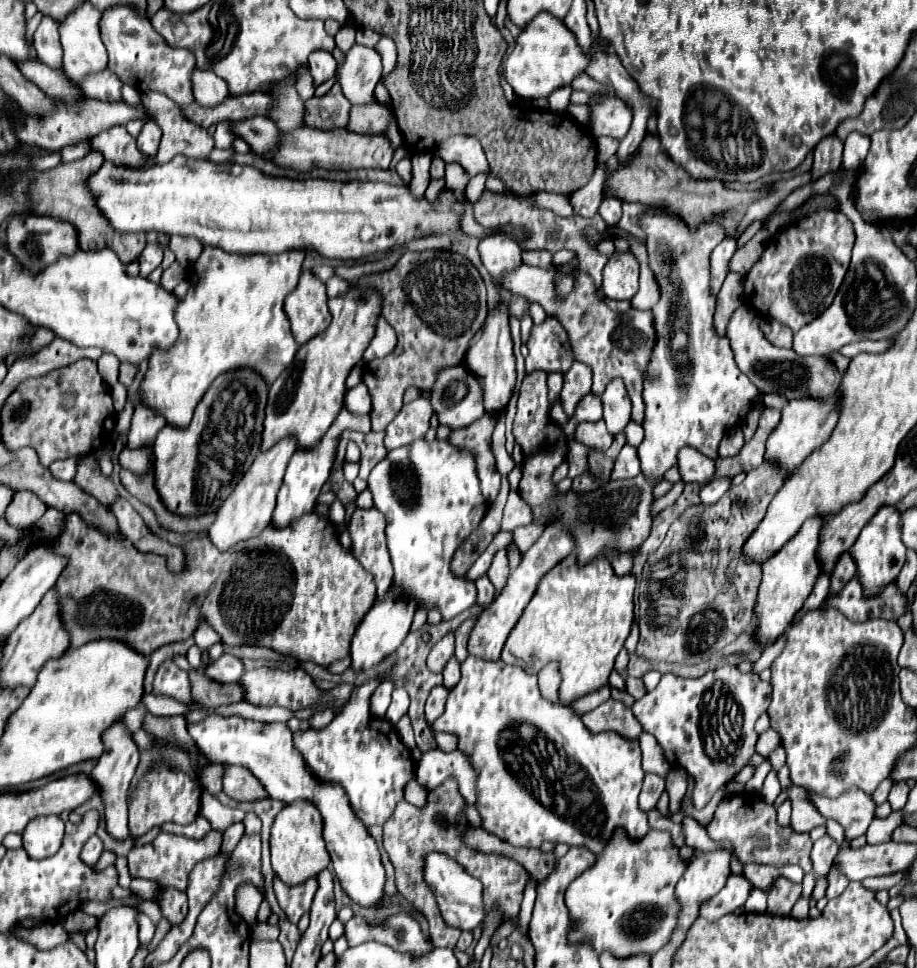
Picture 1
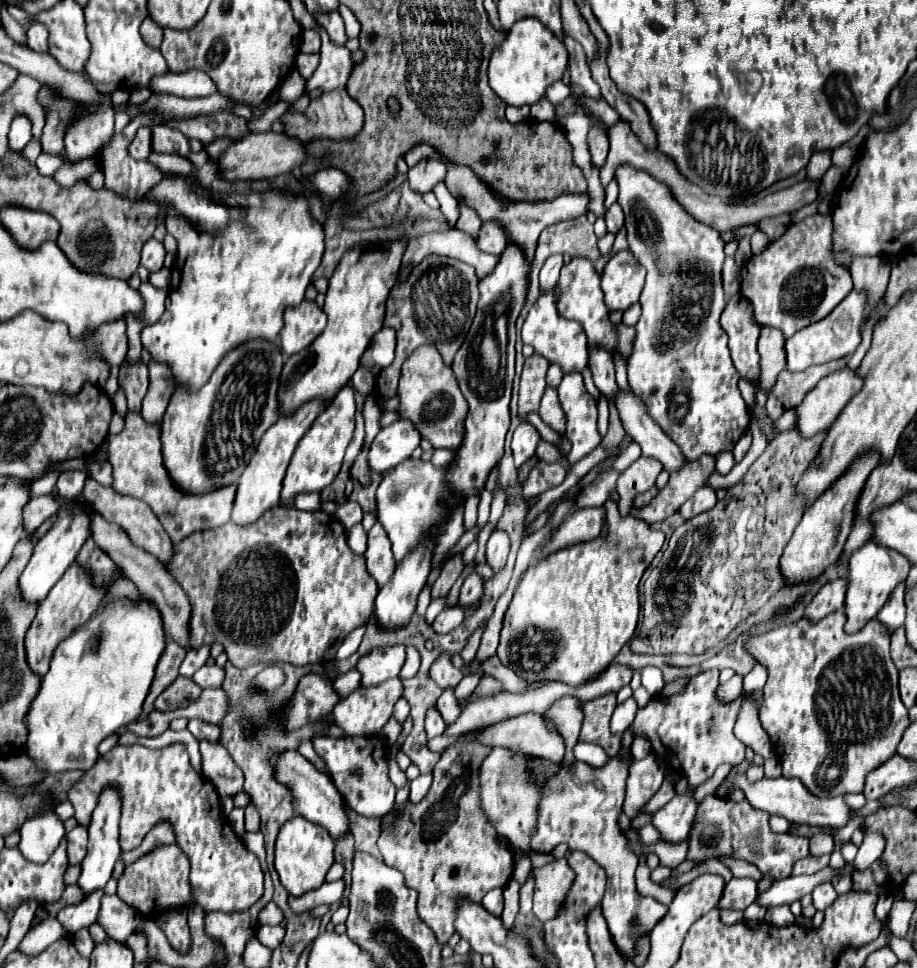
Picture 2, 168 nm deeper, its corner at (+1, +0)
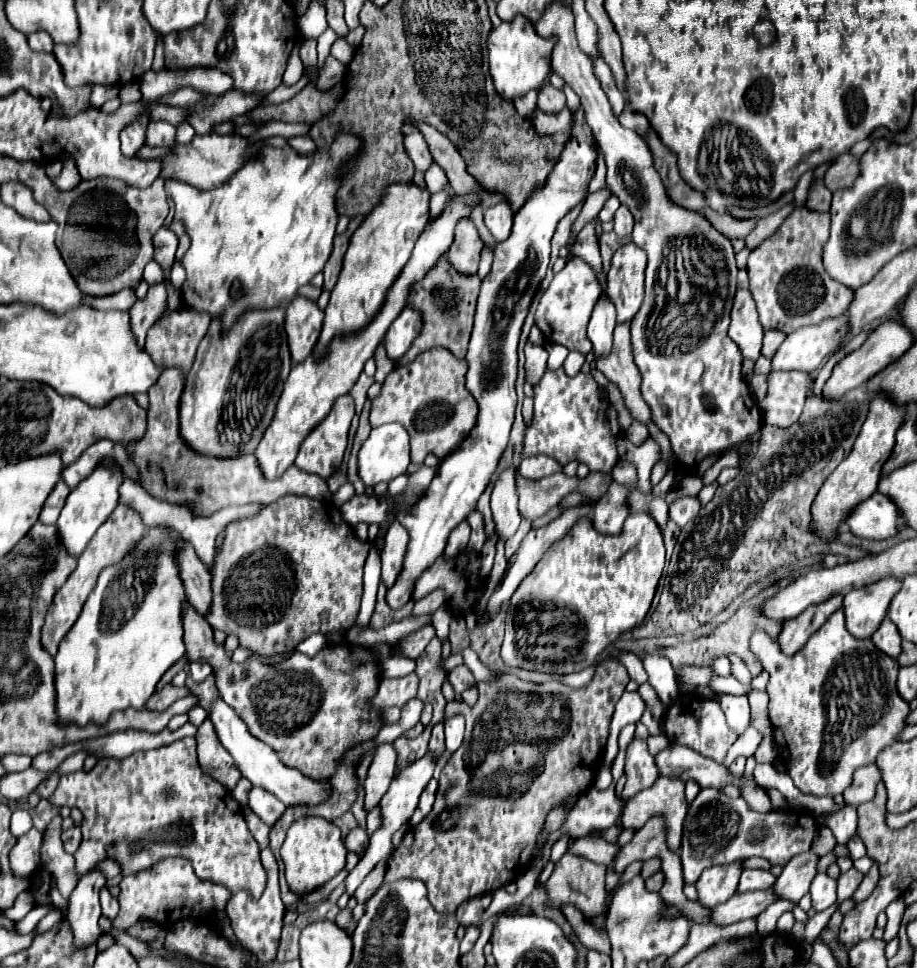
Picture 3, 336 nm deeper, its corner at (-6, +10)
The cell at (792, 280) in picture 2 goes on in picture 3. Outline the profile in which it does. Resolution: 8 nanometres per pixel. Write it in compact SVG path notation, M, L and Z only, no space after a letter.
M799 206L771 238L767 238L761 246L757 246L751 252L749 264L747 264L749 290L757 302L759 322L763 324L765 330L777 328L777 330L789 334L797 328L817 324L823 318L839 316L841 312L845 312L849 308L849 300L853 300L855 290L845 288L845 284L837 284L837 280L833 280L825 272L825 266L821 264L821 252L823 252L825 240L829 240L829 224L831 224L829 212L817 212L807 206Z

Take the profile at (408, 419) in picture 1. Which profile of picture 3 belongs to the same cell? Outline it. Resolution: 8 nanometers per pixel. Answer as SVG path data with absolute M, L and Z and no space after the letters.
M401 424L373 428L359 452L359 476L369 486L393 480L409 464L409 432Z

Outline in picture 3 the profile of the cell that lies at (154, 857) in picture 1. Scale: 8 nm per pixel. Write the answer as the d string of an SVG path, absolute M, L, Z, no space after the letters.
M165 858L153 864L151 868L145 868L135 874L123 876L119 894L119 916L113 920L113 928L127 930L131 924L149 918L161 926L171 926L177 920L183 918L205 918L215 910L225 908L227 900L231 898L231 892L219 884L203 882L195 876L191 862L185 858Z

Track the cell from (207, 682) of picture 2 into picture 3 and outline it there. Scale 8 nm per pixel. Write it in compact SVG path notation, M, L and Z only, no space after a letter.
M191 662L189 664L189 672L191 672L193 682L199 684L199 682L203 682L213 672L213 668L209 668L209 664L205 664L205 662Z

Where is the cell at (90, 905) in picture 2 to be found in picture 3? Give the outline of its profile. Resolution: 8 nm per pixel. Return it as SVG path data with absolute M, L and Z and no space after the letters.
M49 904L49 906L34 907L22 920L15 922L15 929L19 934L30 933L44 916L53 910L61 910L59 906L55 904Z

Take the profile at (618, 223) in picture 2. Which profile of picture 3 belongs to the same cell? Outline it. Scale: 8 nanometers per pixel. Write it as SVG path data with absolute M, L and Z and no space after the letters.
M619 206L619 210L615 212L615 232L619 238L625 238L631 234L633 230L633 216L625 206Z

